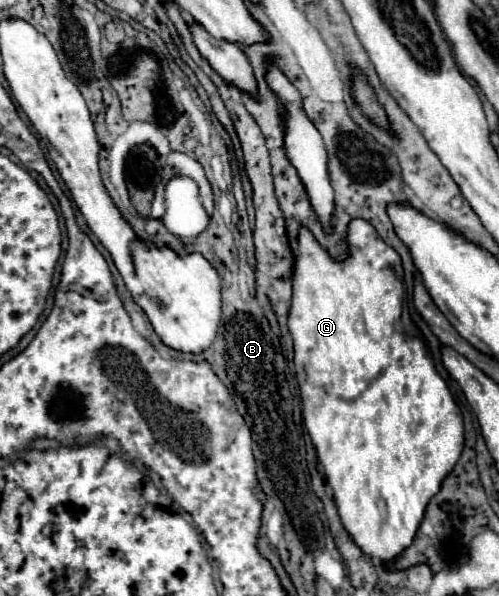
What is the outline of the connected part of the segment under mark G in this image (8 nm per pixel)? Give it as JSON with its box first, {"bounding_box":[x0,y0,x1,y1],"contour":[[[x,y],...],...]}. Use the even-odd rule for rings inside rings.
{"bounding_box":[289,219,463,563],"contour":[[[363,219],[351,221],[347,239],[349,239],[351,255],[343,263],[335,263],[325,253],[325,249],[313,239],[313,235],[307,229],[299,231],[297,253],[295,253],[295,273],[293,273],[293,305],[289,311],[289,331],[293,337],[293,349],[295,349],[293,363],[295,363],[296,378],[302,401],[303,423],[305,423],[305,427],[311,435],[311,441],[315,445],[317,459],[323,465],[325,479],[327,479],[329,487],[333,489],[333,499],[335,499],[343,527],[347,529],[347,533],[351,535],[355,545],[359,545],[359,549],[363,549],[365,557],[379,559],[381,563],[395,563],[403,555],[403,551],[413,543],[415,533],[423,521],[423,513],[425,513],[427,503],[431,501],[433,495],[439,493],[443,479],[453,471],[453,467],[463,451],[463,417],[461,417],[461,411],[459,411],[457,403],[453,401],[445,381],[435,371],[435,365],[431,361],[431,355],[429,355],[423,339],[409,337],[401,329],[399,319],[401,319],[401,303],[403,303],[403,281],[401,281],[403,271],[401,271],[399,255],[393,249],[389,249],[383,243],[383,239],[377,235],[377,231]]]}

